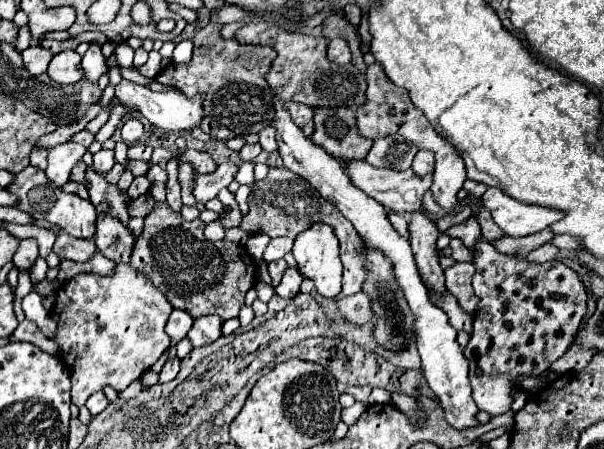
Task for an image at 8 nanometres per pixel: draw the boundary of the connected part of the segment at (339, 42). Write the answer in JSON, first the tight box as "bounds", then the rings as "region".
{"bounds":[327,39,351,63],"region":[[[333,39],[329,41],[329,47],[327,47],[327,55],[329,55],[329,61],[333,63],[349,63],[351,61],[351,51],[349,51],[349,45],[343,41],[343,39]]]}

